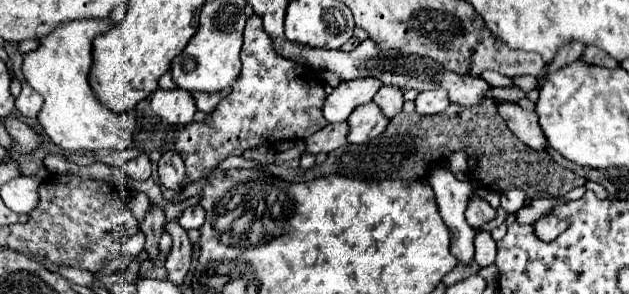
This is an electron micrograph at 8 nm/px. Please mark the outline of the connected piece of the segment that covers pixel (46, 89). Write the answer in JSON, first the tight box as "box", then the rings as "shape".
{"box":[22,19,136,151],"shape":[[[74,19],[64,25],[58,25],[54,31],[40,39],[36,51],[24,55],[22,73],[24,81],[44,97],[44,105],[38,113],[38,121],[44,127],[44,133],[62,149],[68,151],[98,151],[98,149],[124,149],[132,145],[132,131],[136,129],[136,119],[130,115],[116,115],[110,109],[104,109],[88,85],[88,71],[92,65],[92,39],[98,33],[106,33],[112,27],[112,21],[106,19]]]}

